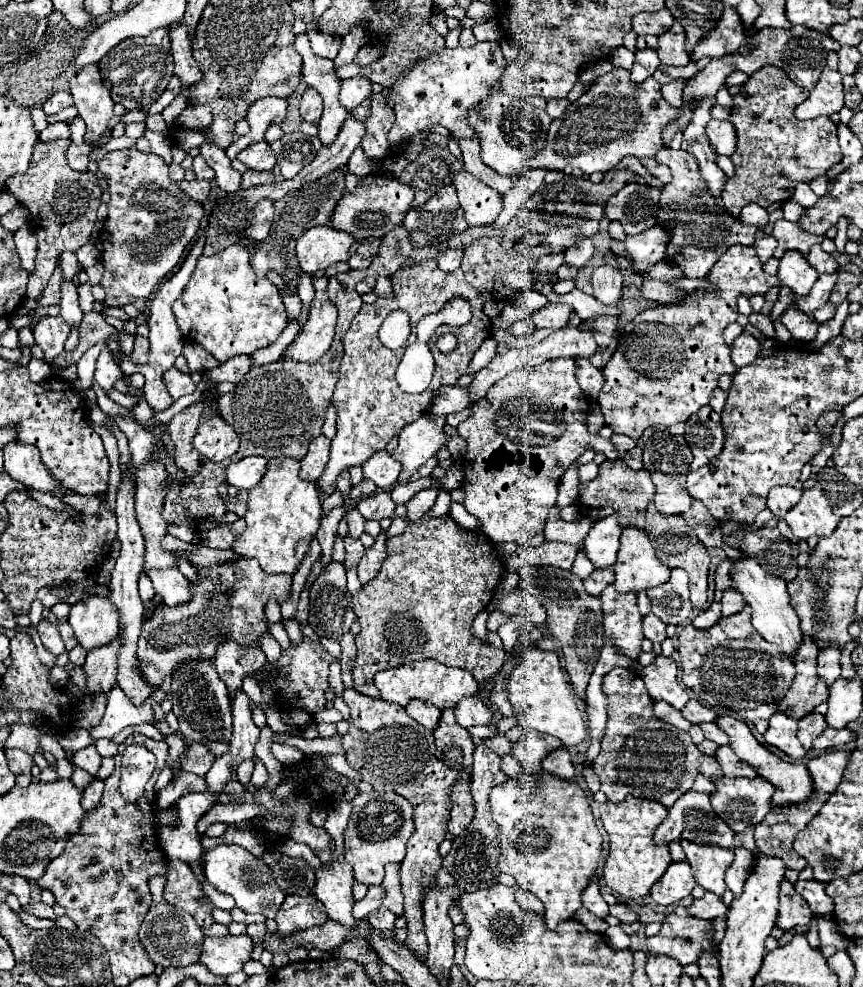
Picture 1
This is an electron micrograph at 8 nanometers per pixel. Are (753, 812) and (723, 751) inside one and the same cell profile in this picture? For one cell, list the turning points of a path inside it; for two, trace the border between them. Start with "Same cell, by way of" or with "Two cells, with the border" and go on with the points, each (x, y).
Two cells, with the border (723, 775), (727, 776), (728, 778), (744, 777), (751, 779), (755, 778), (757, 775)

